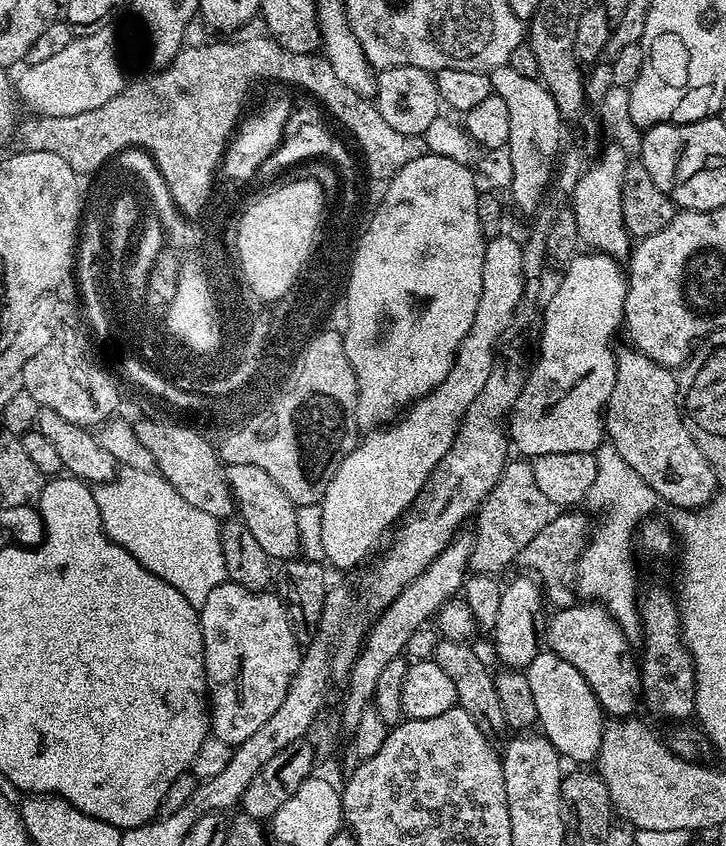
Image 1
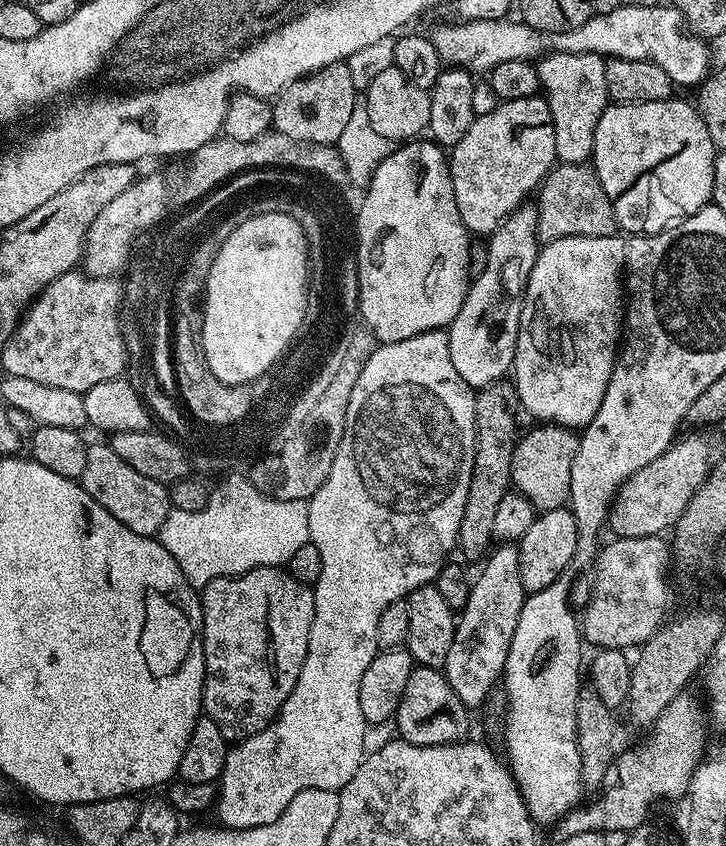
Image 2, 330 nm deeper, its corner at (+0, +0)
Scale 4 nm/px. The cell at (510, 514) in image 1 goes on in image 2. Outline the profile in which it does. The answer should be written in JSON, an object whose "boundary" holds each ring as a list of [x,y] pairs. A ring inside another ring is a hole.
{"boundary":[[[537,423],[528,433],[516,441],[510,462],[510,484],[515,491],[521,492],[540,512],[549,512],[568,504],[570,494],[570,470],[574,454],[580,445],[579,435],[573,429],[563,428],[560,424]]]}

